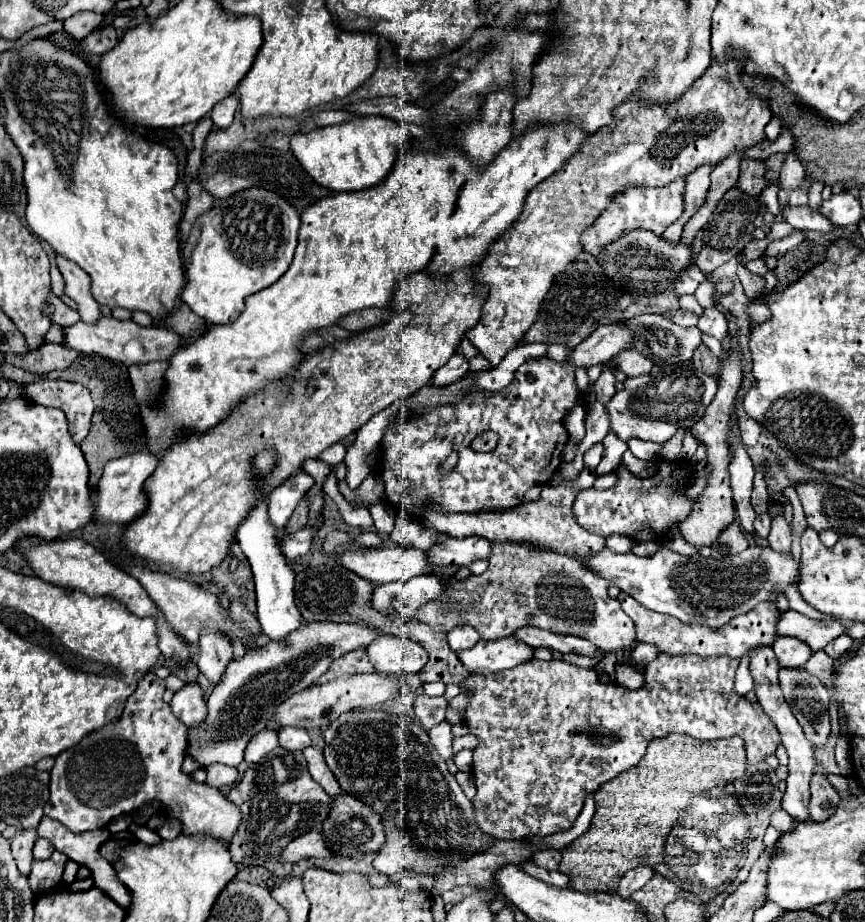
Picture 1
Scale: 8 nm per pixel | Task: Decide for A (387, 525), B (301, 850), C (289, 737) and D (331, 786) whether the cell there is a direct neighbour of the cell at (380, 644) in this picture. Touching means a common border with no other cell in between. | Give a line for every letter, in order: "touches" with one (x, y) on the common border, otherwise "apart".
A: apart
B: apart
C: apart
D: apart

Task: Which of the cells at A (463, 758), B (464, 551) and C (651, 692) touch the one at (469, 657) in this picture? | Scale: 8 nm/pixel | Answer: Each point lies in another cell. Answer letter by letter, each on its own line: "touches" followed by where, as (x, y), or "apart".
A: apart
B: apart
C: touches (503, 669)

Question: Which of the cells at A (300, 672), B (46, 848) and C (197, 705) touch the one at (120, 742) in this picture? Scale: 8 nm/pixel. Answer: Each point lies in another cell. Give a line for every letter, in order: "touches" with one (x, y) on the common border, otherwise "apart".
A: touches (186, 741)
B: apart
C: touches (176, 716)

